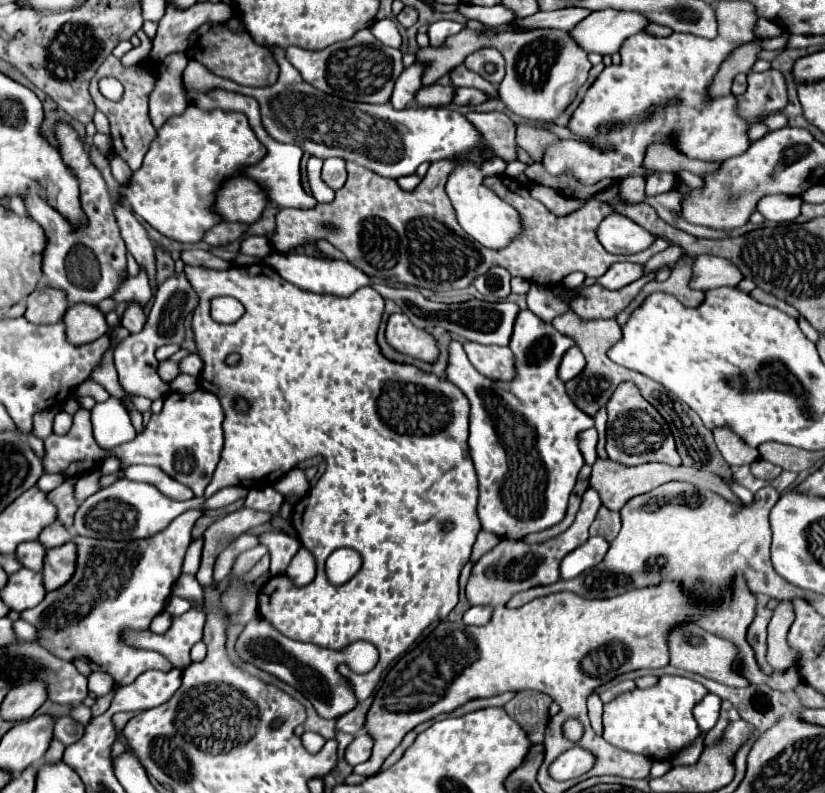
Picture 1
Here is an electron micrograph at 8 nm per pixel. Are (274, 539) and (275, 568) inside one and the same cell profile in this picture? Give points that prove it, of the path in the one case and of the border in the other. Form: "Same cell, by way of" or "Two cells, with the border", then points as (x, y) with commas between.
Same cell, by way of (278, 554)

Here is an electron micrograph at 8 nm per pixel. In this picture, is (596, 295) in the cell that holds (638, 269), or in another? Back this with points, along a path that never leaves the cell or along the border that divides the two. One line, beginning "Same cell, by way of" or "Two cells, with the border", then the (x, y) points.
Two cells, with the border (583, 285), (598, 283), (604, 288), (619, 290), (639, 280), (645, 274)

